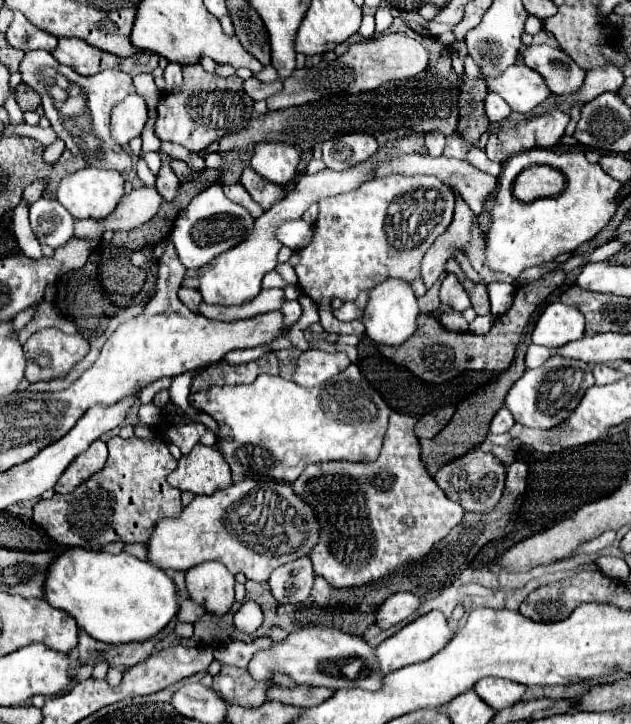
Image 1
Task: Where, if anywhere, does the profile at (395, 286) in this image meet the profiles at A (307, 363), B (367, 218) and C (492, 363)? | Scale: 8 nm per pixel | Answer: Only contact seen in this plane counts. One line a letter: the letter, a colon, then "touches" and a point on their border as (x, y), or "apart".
A: apart
B: touches (388, 279)
C: touches (404, 341)

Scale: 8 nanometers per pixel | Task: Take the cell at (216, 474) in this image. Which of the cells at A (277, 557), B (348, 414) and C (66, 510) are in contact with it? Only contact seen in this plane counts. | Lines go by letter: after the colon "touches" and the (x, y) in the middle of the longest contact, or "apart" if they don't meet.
A: touches (214, 491)
B: touches (225, 459)
C: touches (167, 480)

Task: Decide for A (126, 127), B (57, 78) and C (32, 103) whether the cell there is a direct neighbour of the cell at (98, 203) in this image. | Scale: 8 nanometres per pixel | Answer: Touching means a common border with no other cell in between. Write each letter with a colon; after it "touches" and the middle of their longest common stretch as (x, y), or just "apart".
A: apart
B: touches (107, 168)
C: apart

